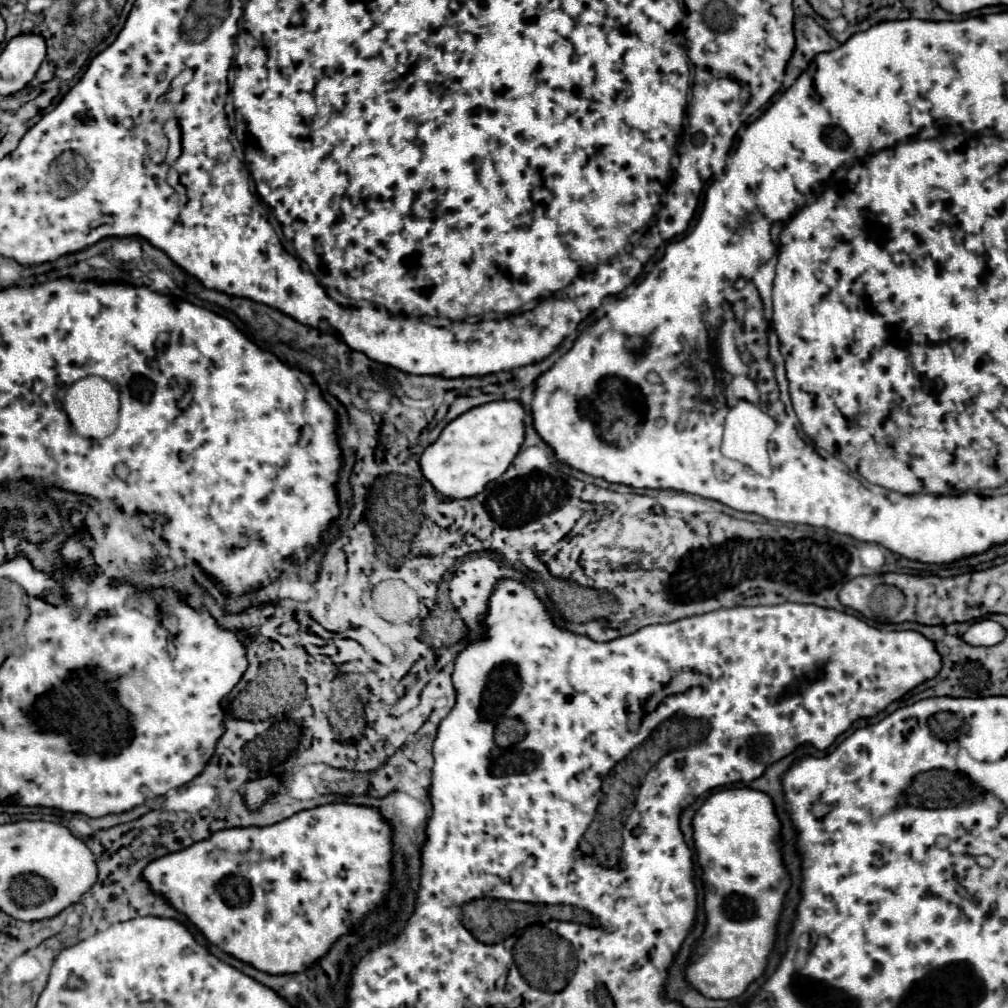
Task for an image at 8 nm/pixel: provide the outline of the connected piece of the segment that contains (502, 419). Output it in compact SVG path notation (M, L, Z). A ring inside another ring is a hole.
M515 400L487 402L461 414L445 426L441 436L423 452L423 476L445 498L469 498L479 494L485 484L497 480L511 466L525 440L525 410Z

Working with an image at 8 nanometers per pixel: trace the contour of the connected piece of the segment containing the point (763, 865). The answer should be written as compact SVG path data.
M729 788L711 794L695 812L693 838L697 860L703 868L703 880L707 886L707 926L701 940L697 942L695 962L687 968L687 980L707 998L731 1000L741 996L751 982L763 976L777 940L777 926L785 908L785 894L791 888L791 876L783 860L781 822L777 818L773 800L765 792L753 788Z

